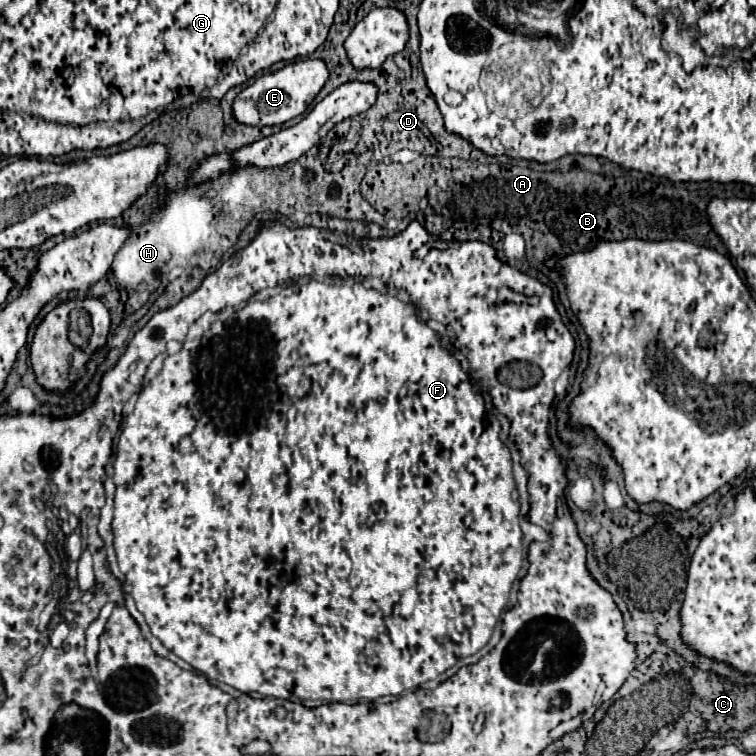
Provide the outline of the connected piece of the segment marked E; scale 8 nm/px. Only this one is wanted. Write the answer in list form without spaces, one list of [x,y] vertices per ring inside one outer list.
[[[299,60],[283,66],[277,72],[263,74],[243,92],[237,94],[233,102],[233,118],[239,124],[259,126],[259,128],[283,124],[295,116],[301,116],[311,106],[311,102],[327,82],[327,78],[329,78],[327,66],[321,60]]]

